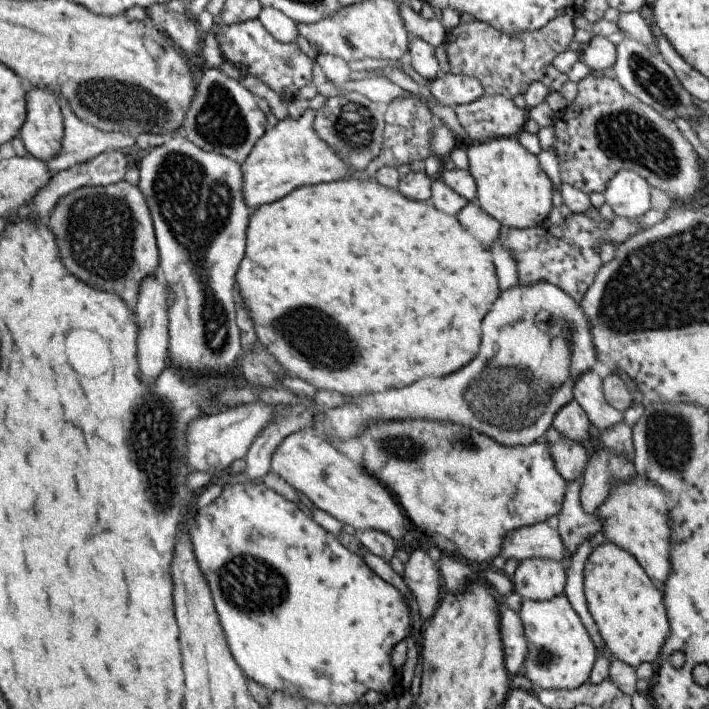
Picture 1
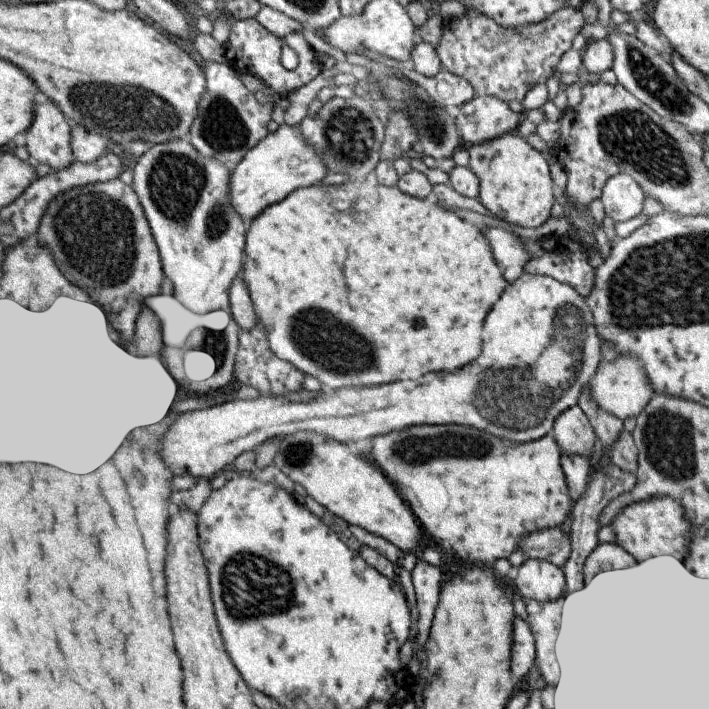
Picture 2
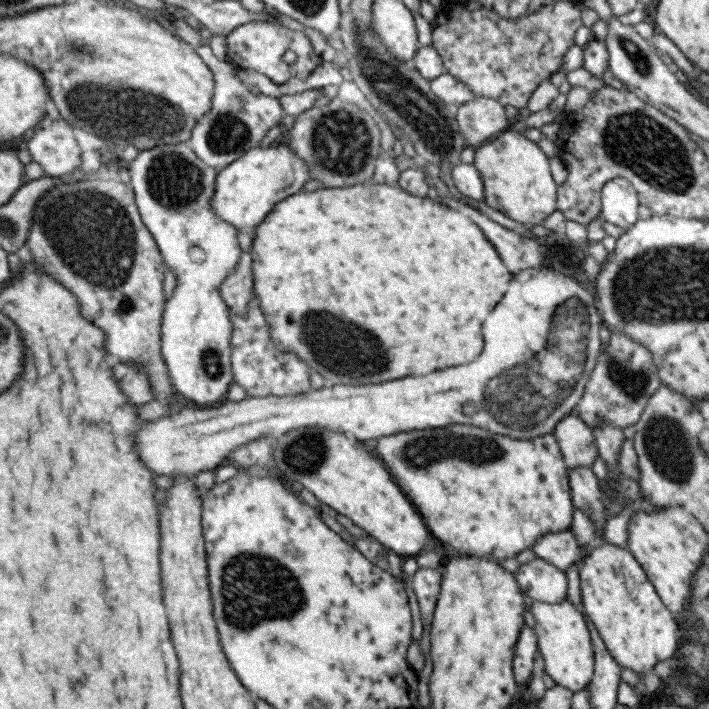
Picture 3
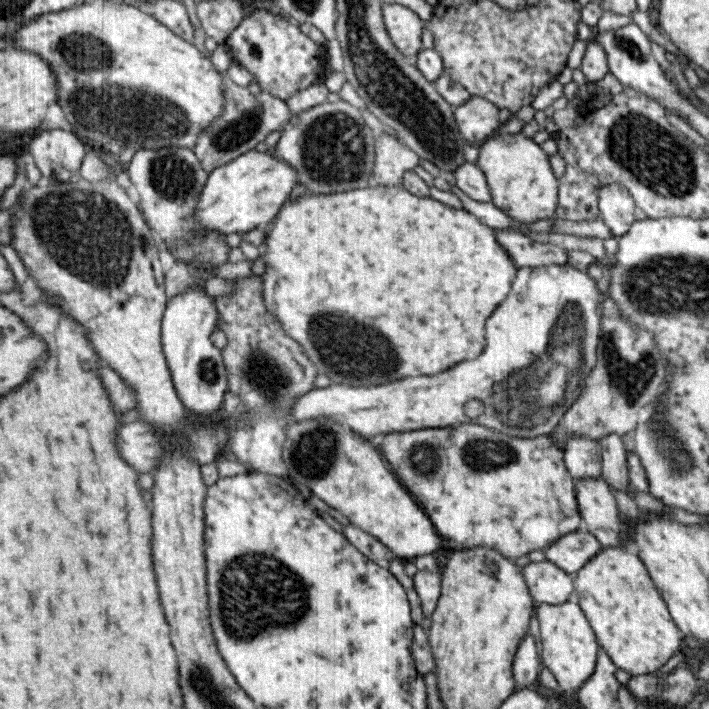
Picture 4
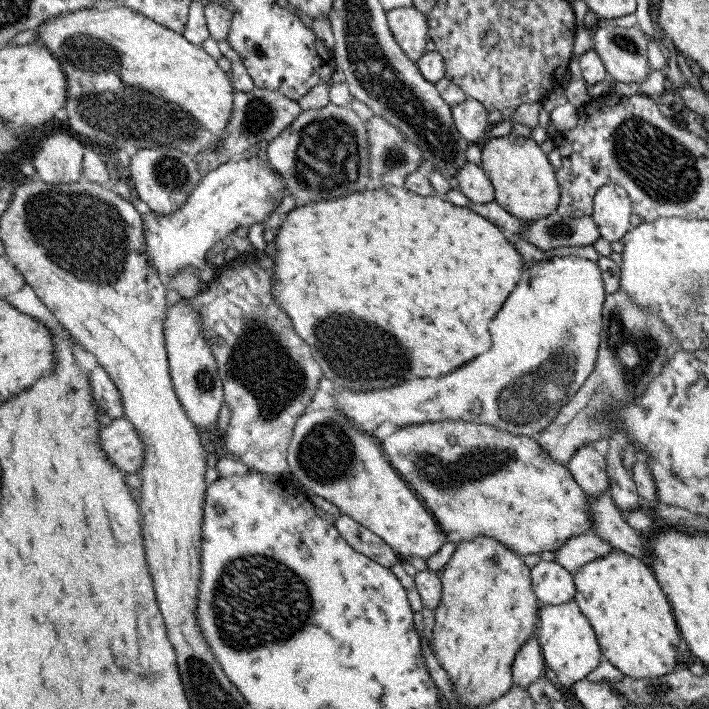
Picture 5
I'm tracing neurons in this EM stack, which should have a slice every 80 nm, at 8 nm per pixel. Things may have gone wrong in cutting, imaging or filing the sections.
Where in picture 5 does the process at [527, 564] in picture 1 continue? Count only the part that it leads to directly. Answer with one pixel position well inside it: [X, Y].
[551, 583]

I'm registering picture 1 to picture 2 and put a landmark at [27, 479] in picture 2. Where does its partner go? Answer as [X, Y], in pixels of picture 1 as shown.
[27, 479]

